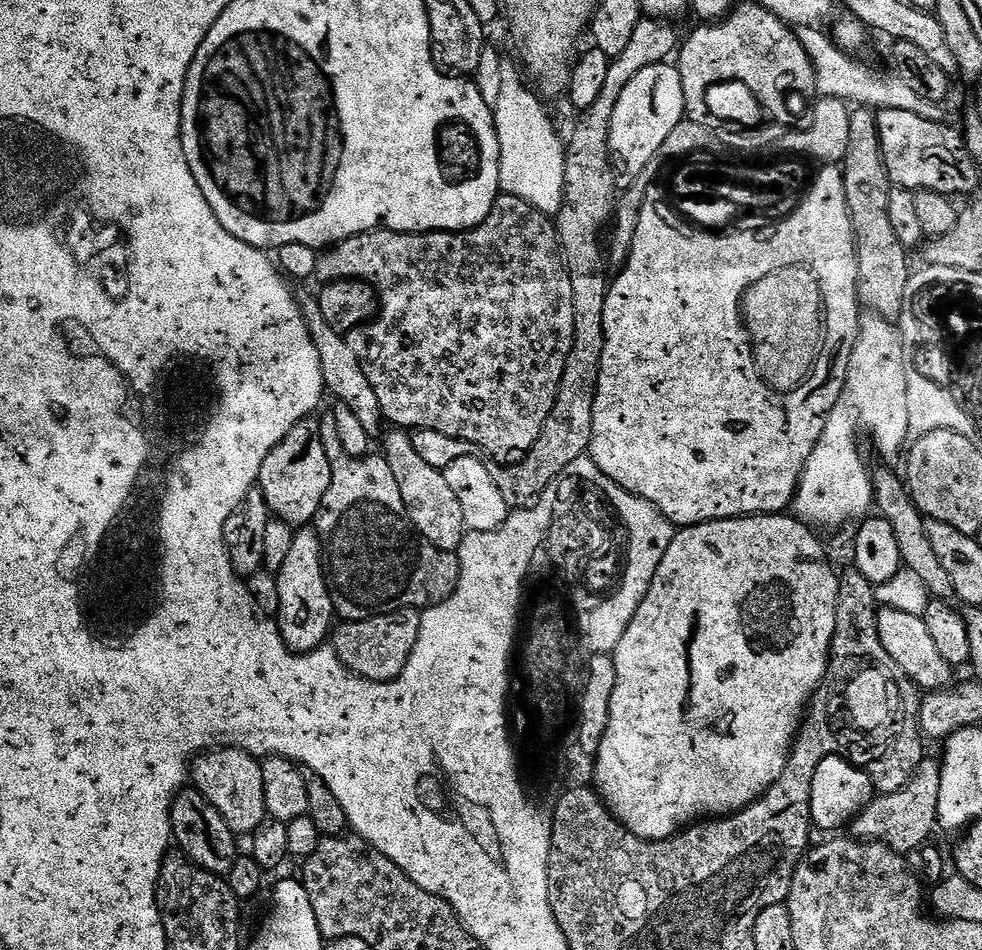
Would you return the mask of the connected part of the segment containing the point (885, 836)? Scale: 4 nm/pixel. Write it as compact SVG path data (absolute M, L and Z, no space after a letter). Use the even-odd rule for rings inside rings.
M926 758L914 770L910 782L900 790L884 795L873 795L869 804L856 815L850 825L850 832L855 839L884 844L887 848L901 854L915 853L924 844L929 843L932 827L937 827L938 821L938 790L940 789L939 759Z

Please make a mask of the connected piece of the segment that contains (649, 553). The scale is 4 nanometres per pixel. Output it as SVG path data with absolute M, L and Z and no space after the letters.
M585 454L579 456L574 462L570 462L567 472L570 475L580 476L585 483L601 483L603 488L607 489L608 497L612 497L612 500L615 500L619 506L620 512L623 512L624 521L627 521L628 527L631 528L631 540L634 542L628 568L628 581L632 583L632 594L647 592L662 558L666 558L666 550L670 550L670 542L676 536L677 529L668 521L666 514L662 514L662 510L658 510L658 506L654 506L646 498L622 488L609 476L604 476L602 470L598 470L598 466L593 462L591 455Z

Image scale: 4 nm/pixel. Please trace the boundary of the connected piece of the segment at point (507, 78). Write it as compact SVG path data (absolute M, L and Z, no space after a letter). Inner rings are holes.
M505 58L502 62L502 91L498 93L498 102L494 105L500 147L500 186L507 195L522 198L542 215L555 218L564 201L566 144L562 136L560 140L544 109L545 101L524 85L525 77L517 68L512 65L511 59Z

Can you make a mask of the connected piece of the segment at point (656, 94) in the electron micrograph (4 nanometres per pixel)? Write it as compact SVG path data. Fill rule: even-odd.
M671 63L646 66L622 90L618 106L614 106L614 118L610 118L610 142L612 171L621 187L634 182L650 158L661 149L662 142L673 132L674 126L685 119L682 98L682 78L679 67Z

